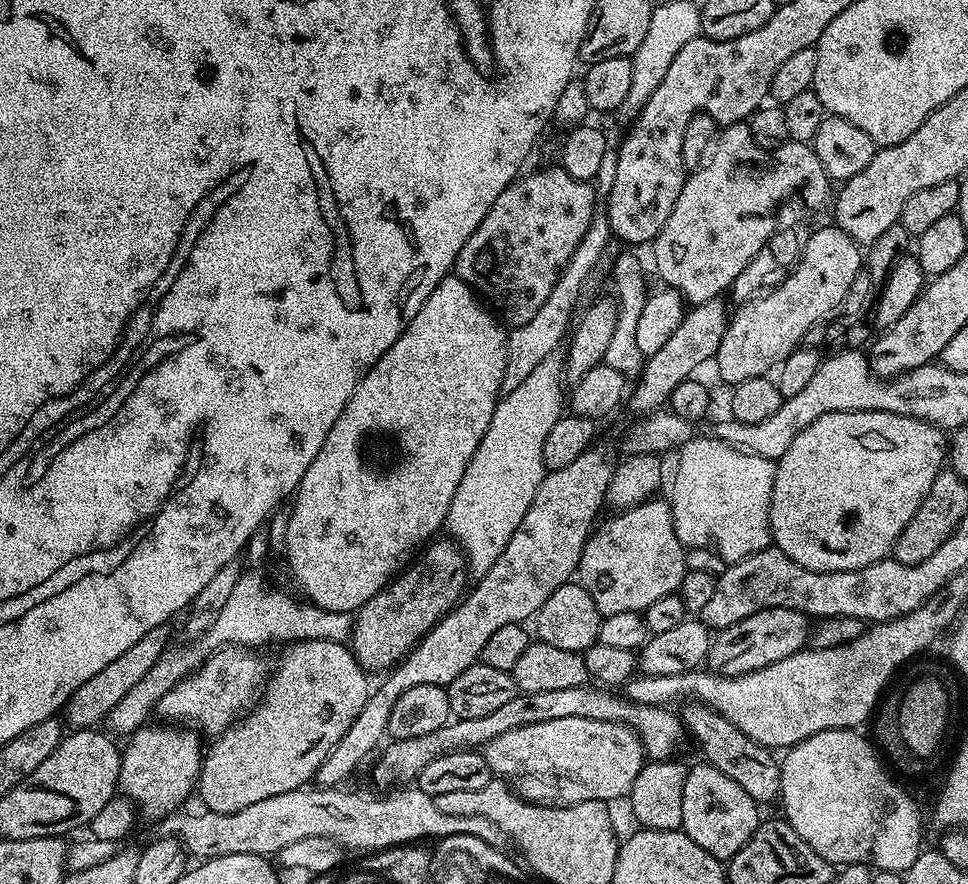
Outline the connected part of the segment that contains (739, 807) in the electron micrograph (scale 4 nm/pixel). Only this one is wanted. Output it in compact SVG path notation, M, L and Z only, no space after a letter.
M699 763L688 768L686 786L682 790L682 831L691 840L698 842L698 846L702 846L706 854L710 854L715 860L727 862L734 854L738 854L738 850L742 850L742 846L746 846L746 842L750 842L756 828L762 823L762 815L760 816L757 800L752 798L738 782L727 777L712 764Z

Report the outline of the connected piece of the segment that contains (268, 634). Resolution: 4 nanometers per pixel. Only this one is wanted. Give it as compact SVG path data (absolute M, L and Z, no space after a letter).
M241 571L234 591L230 593L230 599L226 606L222 606L222 614L218 614L218 622L214 622L214 626L210 626L210 630L195 642L188 642L192 644L184 644L181 648L169 647L158 658L158 662L150 666L150 671L143 676L142 682L134 685L118 701L118 706L110 710L106 721L107 731L113 737L127 738L139 728L145 727L153 719L152 711L155 713L159 709L164 695L174 690L178 682L191 676L218 648L235 646L257 650L256 648L264 648L275 640L284 640L285 645L290 645L300 640L329 640L342 644L349 639L354 623L351 615L327 612L317 604L300 600L295 600L290 593L275 588L260 572Z

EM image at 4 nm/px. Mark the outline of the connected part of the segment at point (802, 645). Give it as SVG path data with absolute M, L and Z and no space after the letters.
M758 610L758 614L750 614L742 618L742 622L734 622L734 626L721 628L711 637L706 668L722 676L745 676L774 662L782 662L782 658L790 658L795 652L805 651L809 640L809 617L803 616L798 610Z

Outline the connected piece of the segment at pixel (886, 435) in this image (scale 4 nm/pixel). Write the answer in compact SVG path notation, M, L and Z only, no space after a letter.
M889 412L822 414L822 418L810 422L810 426L806 426L806 430L802 430L802 434L798 434L798 438L794 438L794 442L790 442L786 454L782 454L782 458L775 461L774 490L770 494L772 544L790 558L794 558L794 562L798 562L798 566L819 572L858 572L874 562L885 559L896 545L896 539L902 534L906 522L910 522L910 518L914 518L918 506L922 506L926 494L930 494L930 486L934 486L934 478L945 467L948 445L949 441L946 439L945 433L935 424L902 414L890 414Z

